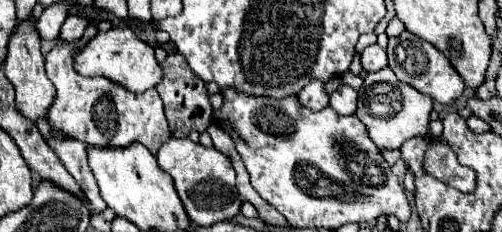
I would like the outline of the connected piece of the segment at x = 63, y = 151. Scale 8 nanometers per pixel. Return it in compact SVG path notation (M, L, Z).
M40 117L36 119L36 127L42 133L44 141L52 147L52 151L58 155L58 159L62 161L62 165L68 169L68 173L76 179L76 183L82 187L84 195L88 197L92 211L94 213L102 213L106 209L106 203L100 199L98 195L98 187L96 187L96 179L88 167L86 161L86 151L84 151L84 143L64 135L62 131L54 129L48 123L48 117Z

